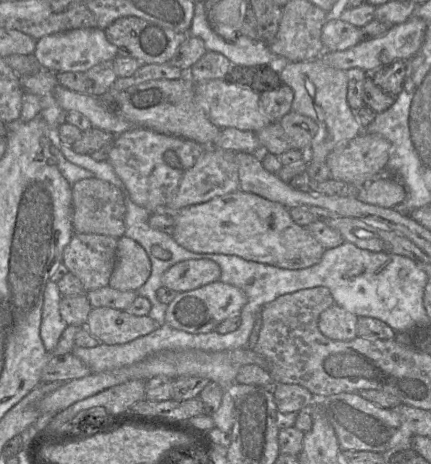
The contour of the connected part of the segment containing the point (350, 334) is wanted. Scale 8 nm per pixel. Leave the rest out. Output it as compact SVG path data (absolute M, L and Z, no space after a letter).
M336 303L324 310L318 320L318 328L327 338L350 341L357 337L358 317Z

